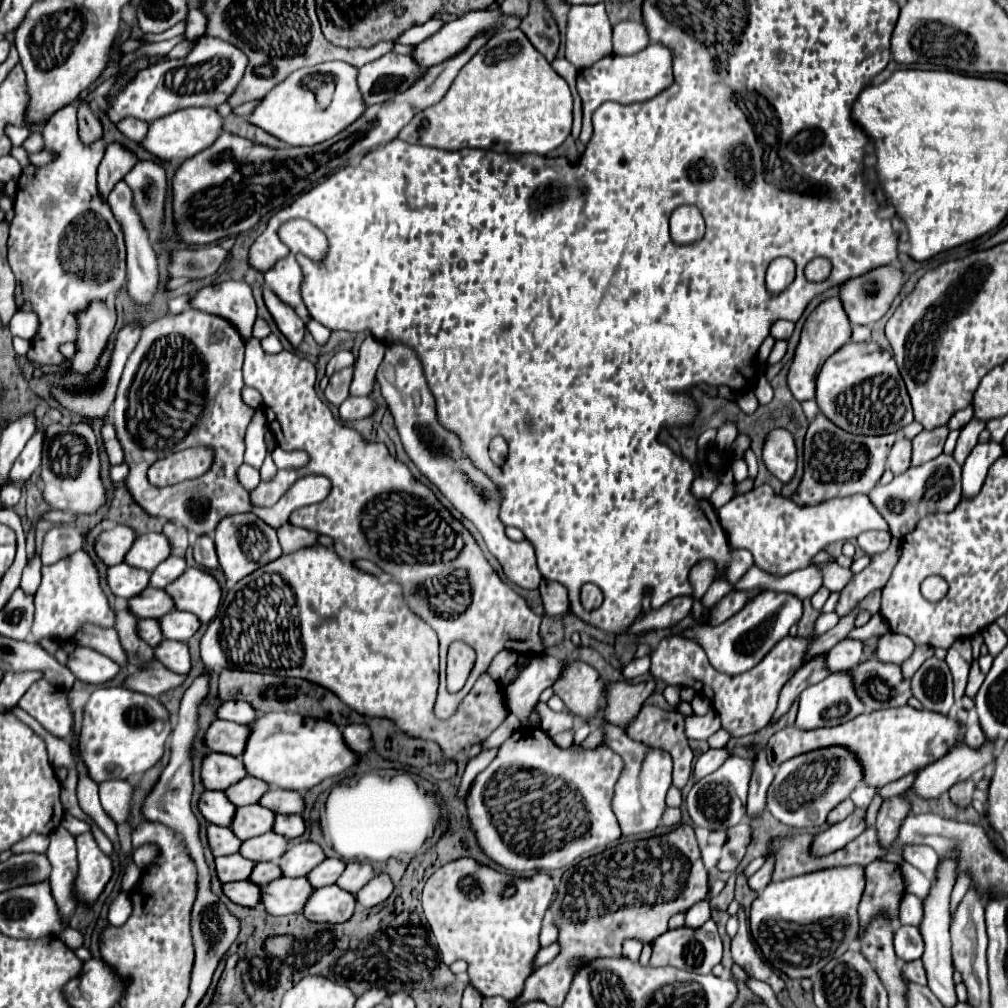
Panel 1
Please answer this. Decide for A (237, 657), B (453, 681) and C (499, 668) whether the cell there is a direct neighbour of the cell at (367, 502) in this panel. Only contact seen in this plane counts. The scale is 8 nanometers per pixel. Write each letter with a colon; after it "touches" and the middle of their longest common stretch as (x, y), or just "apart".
A: touches (438, 652)
B: touches (446, 665)
C: touches (498, 652)

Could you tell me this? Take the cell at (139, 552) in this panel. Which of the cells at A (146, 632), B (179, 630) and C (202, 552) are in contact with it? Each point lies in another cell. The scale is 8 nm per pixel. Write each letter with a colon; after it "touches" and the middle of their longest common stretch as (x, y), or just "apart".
A: apart
B: apart
C: apart

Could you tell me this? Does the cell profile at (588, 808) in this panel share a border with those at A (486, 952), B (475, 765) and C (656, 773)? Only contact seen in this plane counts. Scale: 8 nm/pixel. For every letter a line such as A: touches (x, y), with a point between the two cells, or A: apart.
A: touches (523, 872)
B: touches (479, 773)
C: touches (614, 786)

